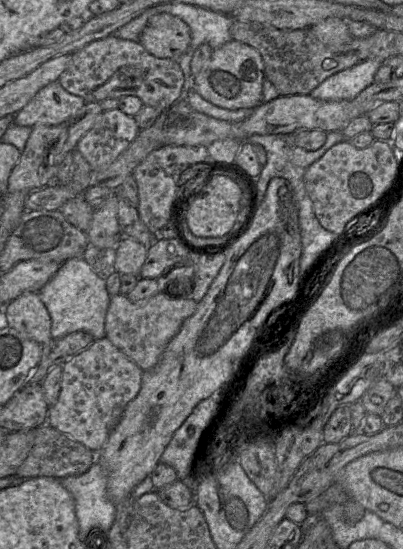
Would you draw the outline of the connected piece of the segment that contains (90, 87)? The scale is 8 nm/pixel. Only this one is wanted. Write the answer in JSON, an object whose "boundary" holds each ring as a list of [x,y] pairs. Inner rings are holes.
{"boundary":[[[112,34],[92,41],[72,53],[69,65],[58,81],[66,91],[82,97],[86,102],[101,102],[107,98],[132,95],[139,97],[145,105],[166,109],[180,99],[184,86],[184,75],[177,61],[155,57],[140,42],[122,39]]]}

